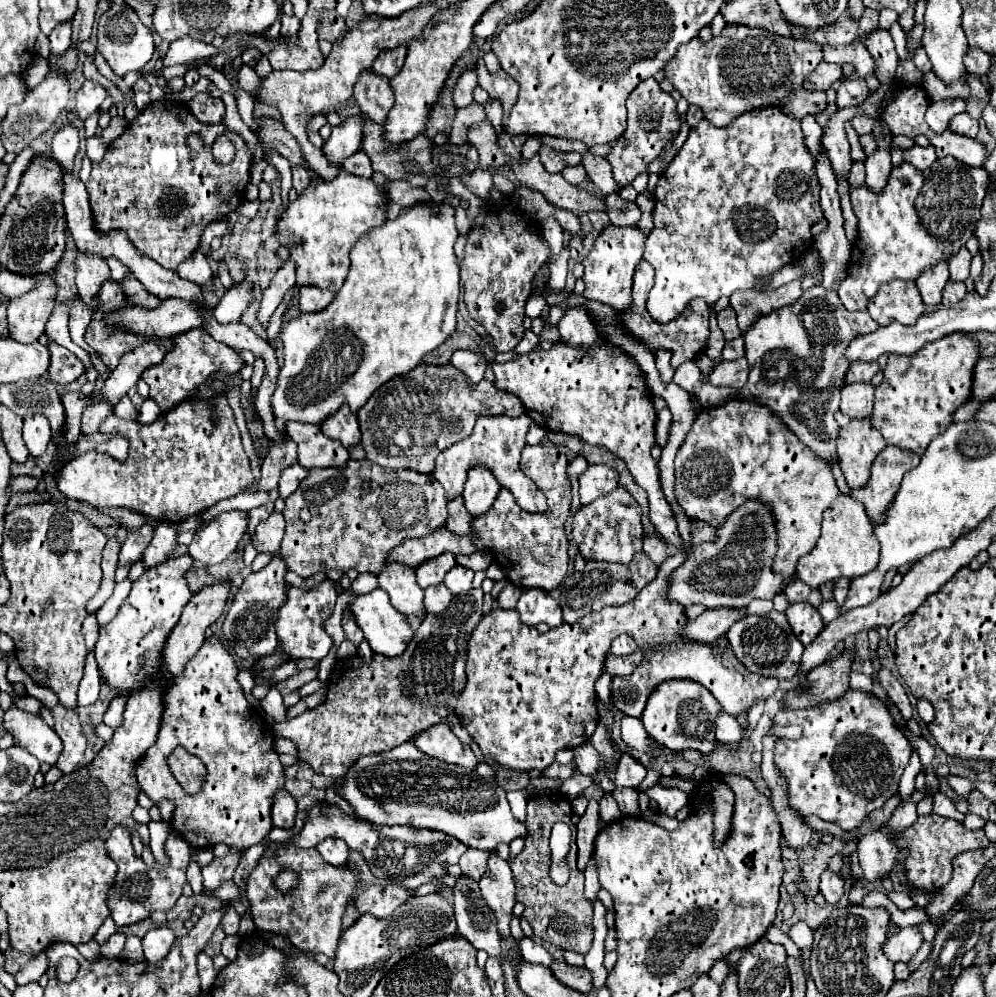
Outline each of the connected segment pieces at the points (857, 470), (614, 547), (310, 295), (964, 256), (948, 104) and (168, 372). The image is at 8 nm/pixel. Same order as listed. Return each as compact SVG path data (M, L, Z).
M870 418L852 420L848 428L838 430L836 452L850 488L860 488L868 482L870 464L884 446L886 442Z
M622 486L590 504L580 506L572 518L572 540L578 548L578 554L586 562L604 560L628 564L634 558L634 554L642 552L642 538L644 532L640 524L640 506Z
M300 286L300 310L320 312L334 300L334 292L316 286Z
M962 248L958 254L954 254L954 258L950 258L948 266L950 266L950 280L956 282L964 282L968 278L968 270L970 270L970 252L966 248Z
M948 98L948 100L940 100L940 102L932 102L926 110L926 116L924 120L928 122L928 126L942 134L946 128L948 128L948 122L952 116L964 112L966 108L966 102L962 98Z
M204 328L188 330L186 334L176 334L172 340L174 340L174 346L164 356L164 360L156 366L150 366L146 372L142 372L142 380L150 386L150 396L158 402L162 412L170 410L184 398L192 396L200 384L208 382L218 372L234 374L244 364L244 360L236 354L234 348L230 348L222 342L216 342Z

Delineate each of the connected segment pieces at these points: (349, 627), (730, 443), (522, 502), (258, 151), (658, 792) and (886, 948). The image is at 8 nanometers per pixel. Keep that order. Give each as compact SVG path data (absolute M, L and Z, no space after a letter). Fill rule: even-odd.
M344 612L344 618L342 618L342 628L344 628L346 638L348 638L350 642L354 642L356 646L362 642L362 632L358 630L358 624L354 622L354 618L350 618L350 614L348 614L348 612Z
M732 398L722 406L704 408L676 454L676 498L690 520L718 526L748 498L760 498L774 510L778 554L774 570L792 576L800 556L810 552L820 536L822 512L838 496L828 464L814 454L768 406L756 400Z
M522 414L520 418L510 418L510 416L478 416L476 426L472 430L472 434L460 442L456 442L454 446L450 446L450 450L444 450L438 460L436 460L436 468L434 468L434 478L444 486L446 490L446 498L454 500L462 494L464 490L464 482L466 482L466 474L470 468L484 464L490 472L494 472L494 478L508 488L518 506L522 510L528 512L542 512L546 510L546 496L544 492L522 472L520 468L520 452L526 446L526 432L528 426L532 424L532 420Z
M224 92L224 94L222 94L222 100L226 102L226 118L224 118L224 124L226 124L230 130L234 130L236 134L240 134L242 138L246 138L246 142L250 142L250 148L254 150L254 162L258 162L258 160L264 156L264 152L262 152L262 148L258 146L258 138L254 136L254 132L242 122L242 118L240 118L240 114L238 114L238 108L236 108L234 96L232 96L230 92Z
M660 784L650 788L648 796L652 800L656 800L658 806L660 806L660 812L670 816L670 818L676 818L678 810L682 810L688 804L688 794L686 792L682 792L678 788L662 788Z
M910 926L910 928L902 928L898 934L888 936L886 944L882 946L882 952L886 954L886 958L890 958L892 962L908 962L912 958L912 954L916 954L916 950L922 945L922 933L918 928Z

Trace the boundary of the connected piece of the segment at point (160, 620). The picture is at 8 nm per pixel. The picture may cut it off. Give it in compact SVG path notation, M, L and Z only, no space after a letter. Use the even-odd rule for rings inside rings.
M180 556L170 558L154 570L146 570L134 584L128 598L122 602L118 614L100 628L100 638L96 642L96 660L102 676L102 684L112 688L116 696L128 698L136 690L146 688L154 680L162 680L162 650L164 644L180 620L184 606L188 604L192 592L184 580L184 572L192 566L192 558Z

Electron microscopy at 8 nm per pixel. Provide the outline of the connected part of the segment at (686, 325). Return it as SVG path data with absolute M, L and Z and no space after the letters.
M640 260L638 266L636 266L636 272L634 272L634 286L632 286L632 304L630 308L618 312L620 314L620 324L622 328L636 340L644 342L650 352L654 354L658 348L666 348L672 352L672 368L678 368L680 364L696 358L696 354L704 348L706 340L708 340L708 334L710 334L710 328L708 328L708 320L710 320L710 306L706 302L702 302L702 298L694 298L688 302L688 306L684 308L684 312L666 322L666 324L658 324L650 318L650 314L646 312L646 296L648 296L648 290L650 286L654 284L654 268L646 262L646 260Z

